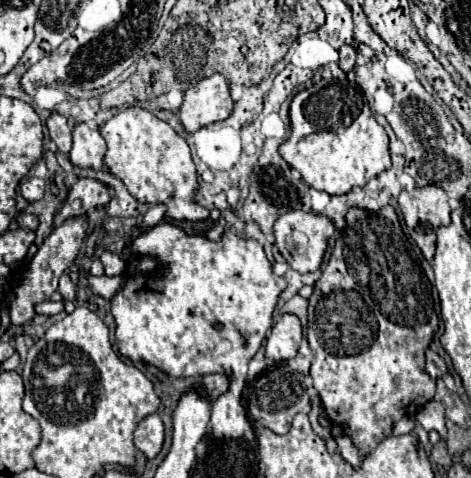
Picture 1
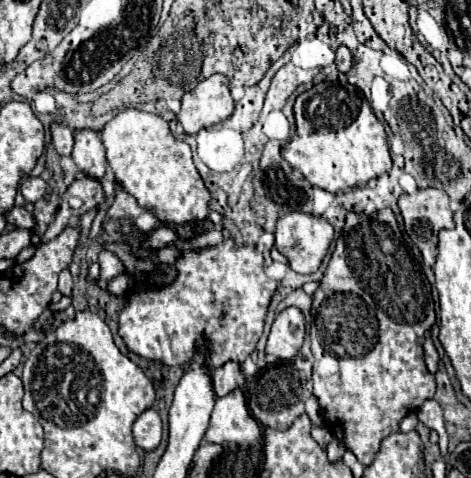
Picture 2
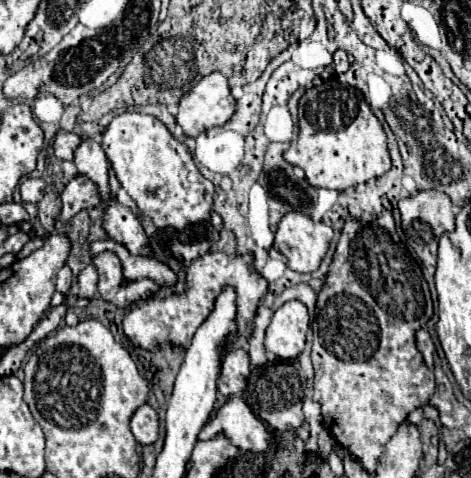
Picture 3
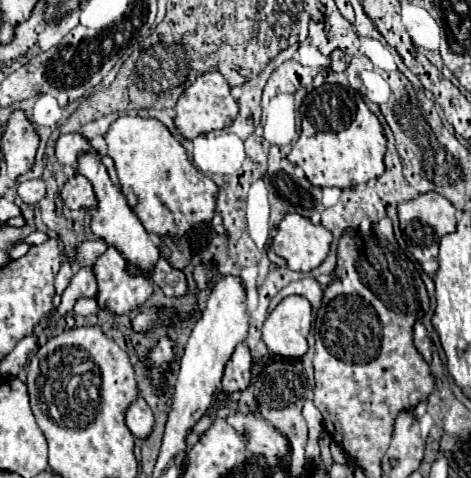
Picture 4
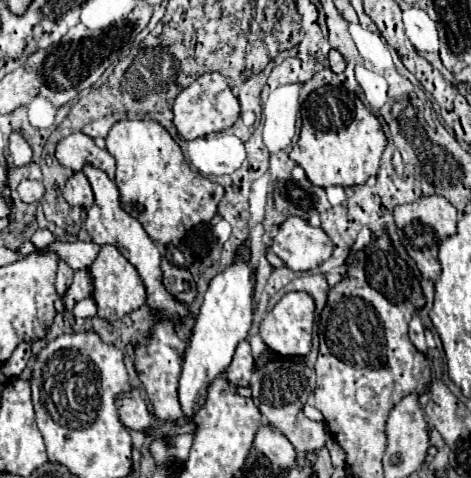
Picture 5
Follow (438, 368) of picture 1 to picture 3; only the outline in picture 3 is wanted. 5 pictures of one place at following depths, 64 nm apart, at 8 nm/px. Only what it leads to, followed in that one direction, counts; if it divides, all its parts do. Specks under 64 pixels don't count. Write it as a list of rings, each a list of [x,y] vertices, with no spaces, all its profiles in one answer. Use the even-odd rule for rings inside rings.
[[[424,328],[416,332],[416,346],[418,346],[418,350],[422,352],[426,366],[432,368],[432,364],[434,364],[434,360],[432,360],[432,358],[434,358],[434,342],[432,342],[430,334],[428,334]]]

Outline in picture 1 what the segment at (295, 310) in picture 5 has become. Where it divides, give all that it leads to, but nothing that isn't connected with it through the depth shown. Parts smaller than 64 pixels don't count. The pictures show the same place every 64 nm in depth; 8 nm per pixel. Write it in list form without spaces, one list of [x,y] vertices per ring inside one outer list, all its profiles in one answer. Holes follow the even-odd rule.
[[[282,314],[278,322],[274,322],[272,332],[266,340],[266,356],[280,362],[296,356],[298,346],[302,342],[302,324],[294,314]]]

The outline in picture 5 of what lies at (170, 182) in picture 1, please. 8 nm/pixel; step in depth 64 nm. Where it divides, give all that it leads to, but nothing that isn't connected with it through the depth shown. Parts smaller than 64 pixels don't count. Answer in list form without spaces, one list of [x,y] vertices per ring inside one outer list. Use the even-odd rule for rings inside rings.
[[[122,120],[116,122],[106,136],[106,150],[116,158],[116,186],[120,190],[122,208],[128,214],[138,214],[154,242],[162,246],[176,246],[184,232],[200,224],[210,222],[216,216],[218,202],[224,196],[224,188],[202,178],[194,172],[172,140],[168,130],[154,120]]]

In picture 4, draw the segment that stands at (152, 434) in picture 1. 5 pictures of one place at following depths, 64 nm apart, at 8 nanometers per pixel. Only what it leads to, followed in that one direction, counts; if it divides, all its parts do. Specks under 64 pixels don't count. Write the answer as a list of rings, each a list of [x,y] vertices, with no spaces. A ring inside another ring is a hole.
[[[138,396],[128,408],[126,408],[126,426],[130,428],[130,432],[138,438],[148,438],[148,434],[152,432],[154,426],[154,416],[150,406],[144,402],[142,396]]]

